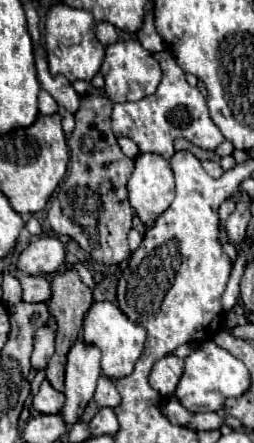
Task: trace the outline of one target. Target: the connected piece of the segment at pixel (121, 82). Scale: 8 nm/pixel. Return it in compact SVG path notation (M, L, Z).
M128 39L128 41L118 41L106 47L106 59L102 63L100 73L106 79L106 95L114 103L126 103L126 101L140 101L146 95L152 95L160 81L162 81L162 69L160 63L152 57L148 49L142 49L138 39Z

